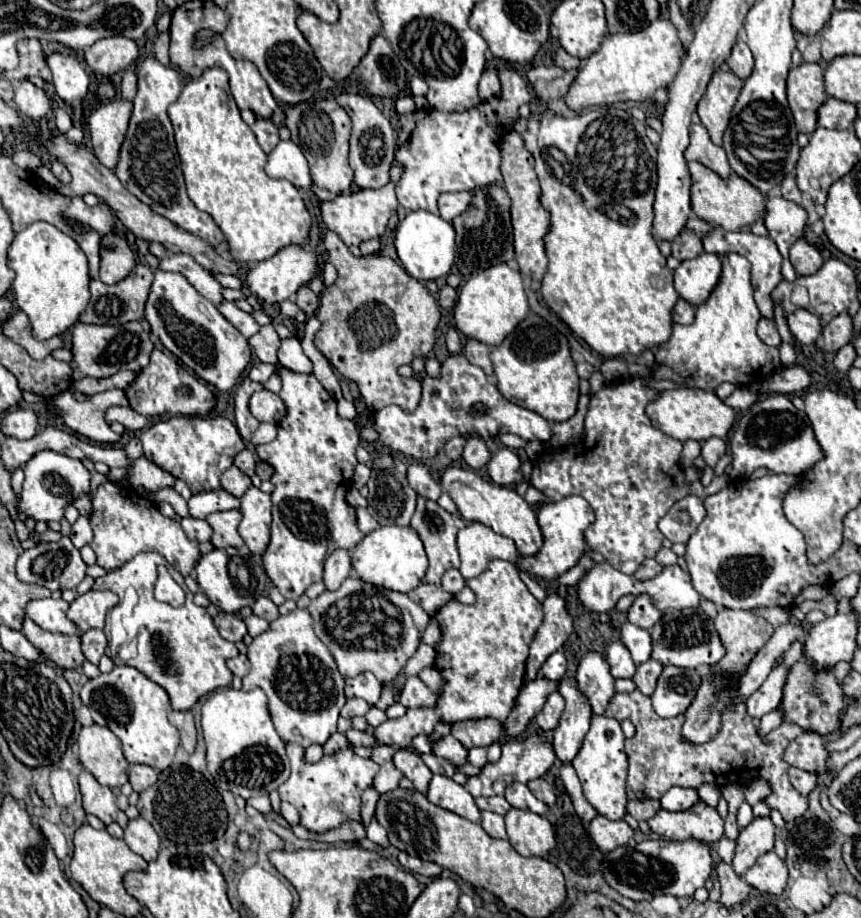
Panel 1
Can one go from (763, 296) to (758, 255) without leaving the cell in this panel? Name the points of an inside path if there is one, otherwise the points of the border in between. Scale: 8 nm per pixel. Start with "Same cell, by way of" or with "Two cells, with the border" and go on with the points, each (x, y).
Same cell, by way of (761, 276)

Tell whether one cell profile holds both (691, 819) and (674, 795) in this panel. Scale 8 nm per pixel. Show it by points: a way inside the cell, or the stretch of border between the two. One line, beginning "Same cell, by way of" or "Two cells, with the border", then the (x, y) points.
Two cells, with the border (661, 809), (668, 810), (668, 812), (683, 812), (686, 810), (690, 810), (690, 808), (692, 808), (692, 806), (694, 806), (696, 802), (700, 801)

